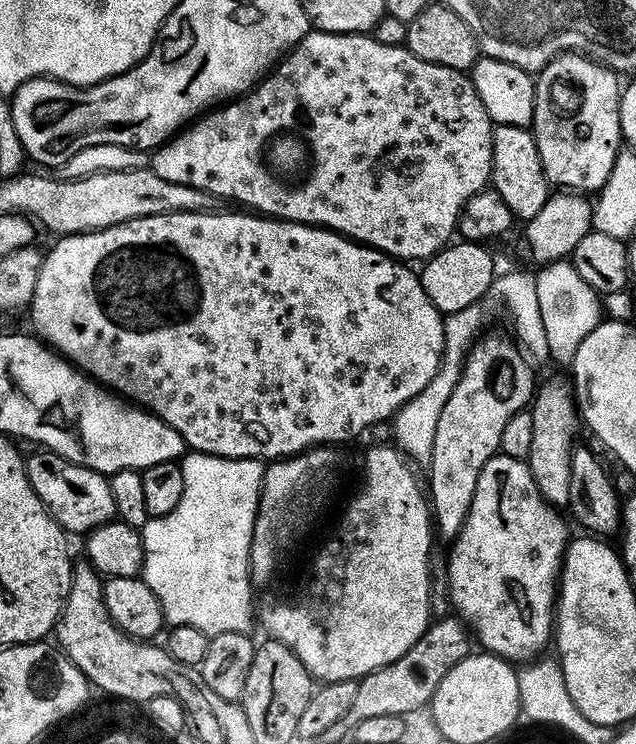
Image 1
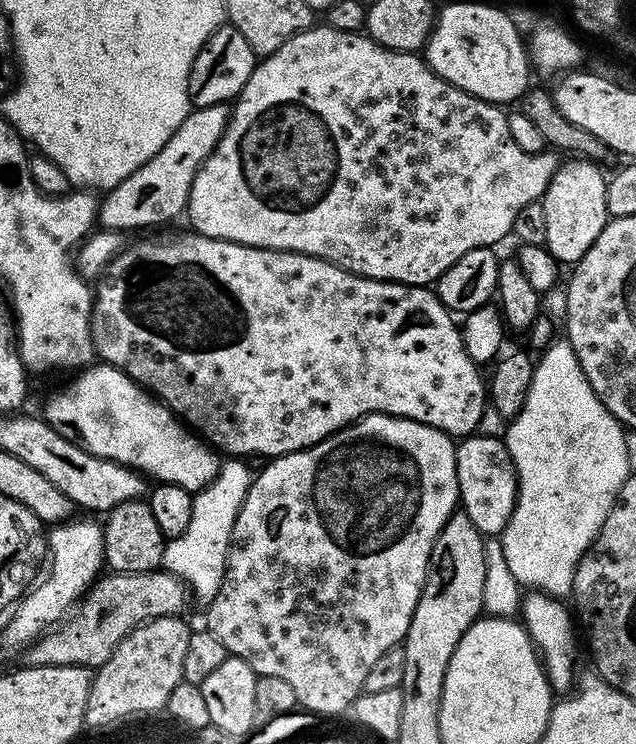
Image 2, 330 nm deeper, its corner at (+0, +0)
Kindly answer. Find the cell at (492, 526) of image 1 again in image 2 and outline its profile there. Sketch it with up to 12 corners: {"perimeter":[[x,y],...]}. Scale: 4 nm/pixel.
{"perimeter":[[498,435],[456,444],[462,510],[488,538],[515,510],[515,464]]}

